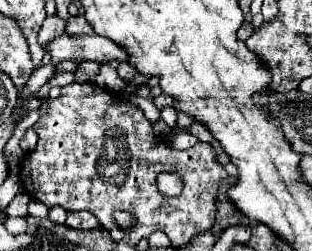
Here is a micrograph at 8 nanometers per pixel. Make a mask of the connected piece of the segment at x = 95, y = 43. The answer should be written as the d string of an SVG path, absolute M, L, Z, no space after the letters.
M63 33L59 39L53 39L51 43L45 45L45 53L51 57L51 63L61 63L61 61L107 63L113 59L127 61L127 57L123 57L123 49L119 49L119 45L111 45L111 41L107 41L107 37L99 37L95 33L81 35L81 37Z

